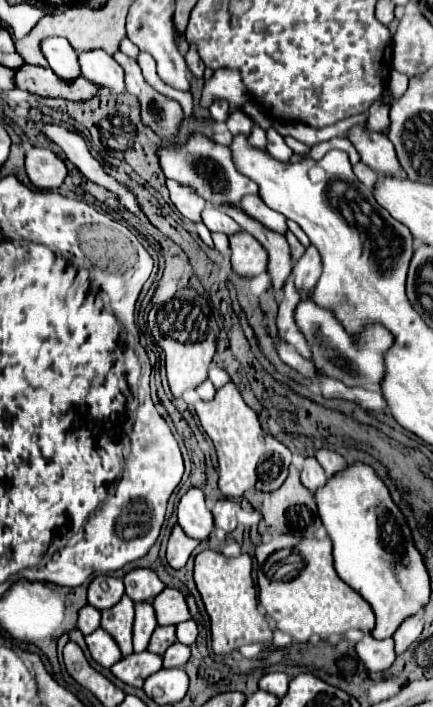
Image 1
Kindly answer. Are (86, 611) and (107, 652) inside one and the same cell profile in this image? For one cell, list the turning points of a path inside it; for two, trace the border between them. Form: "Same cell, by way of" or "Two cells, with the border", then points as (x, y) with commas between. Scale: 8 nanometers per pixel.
Two cells, with the border (85, 637), (89, 636), (92, 632), (94, 632), (96, 628), (101, 627)

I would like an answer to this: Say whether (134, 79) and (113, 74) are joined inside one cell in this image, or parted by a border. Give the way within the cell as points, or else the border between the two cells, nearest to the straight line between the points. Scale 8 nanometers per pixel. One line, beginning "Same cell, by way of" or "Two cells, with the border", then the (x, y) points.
Two cells, with the border (113, 56), (118, 61), (118, 64), (120, 64), (120, 66), (124, 69), (127, 91)

